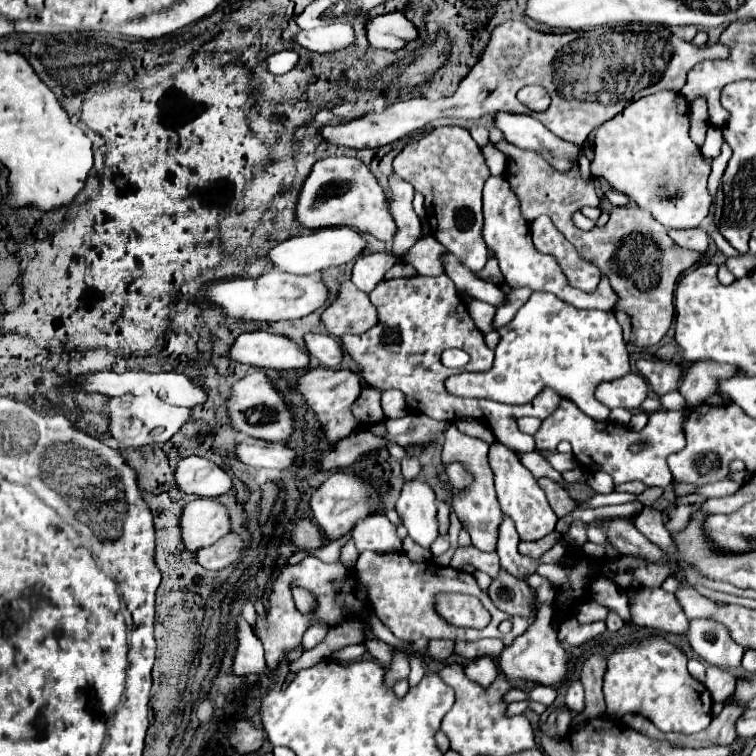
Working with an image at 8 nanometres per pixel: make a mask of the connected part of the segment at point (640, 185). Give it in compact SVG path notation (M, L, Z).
M663 89L631 103L619 115L605 121L601 129L597 129L593 155L591 175L603 177L615 191L627 195L637 207L647 209L667 229L693 229L709 215L711 193L707 189L707 177L711 173L711 159L707 159L689 137L689 103L683 97L681 113L681 93Z

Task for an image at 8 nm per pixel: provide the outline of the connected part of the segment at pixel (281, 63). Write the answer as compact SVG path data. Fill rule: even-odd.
M279 51L267 57L267 71L271 75L283 75L291 71L299 61L299 55L295 51Z

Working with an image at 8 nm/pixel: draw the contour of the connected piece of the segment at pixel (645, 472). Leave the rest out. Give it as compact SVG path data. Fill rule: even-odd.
M563 399L561 405L555 409L555 413L541 423L539 431L533 437L537 451L555 451L555 447L561 441L569 441L579 465L583 465L589 471L607 471L613 477L615 485L637 479L643 481L645 485L667 487L673 481L667 457L685 447L685 433L683 433L685 415L689 415L687 407L681 411L663 411L663 409L655 411L651 413L649 423L643 427L643 431L635 433L629 427L621 427L611 421L589 419L589 415L585 415L573 401ZM637 439L647 441L649 447L641 453L631 453L629 445Z

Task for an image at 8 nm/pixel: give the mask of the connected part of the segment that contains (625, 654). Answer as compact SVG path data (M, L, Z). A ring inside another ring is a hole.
M649 637L613 651L607 659L603 693L609 715L623 717L635 713L665 733L697 733L713 719L711 693L701 681L689 675L687 657L663 637Z

